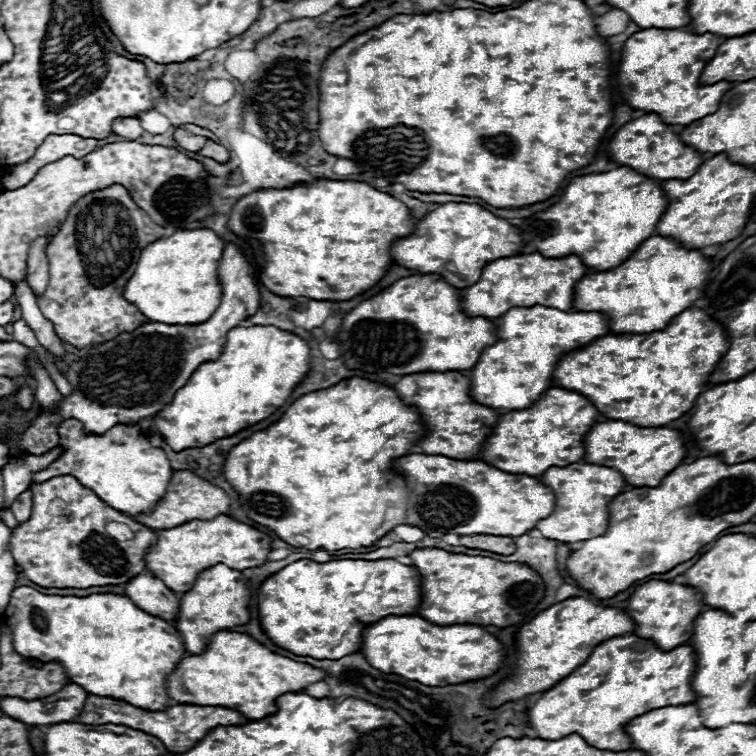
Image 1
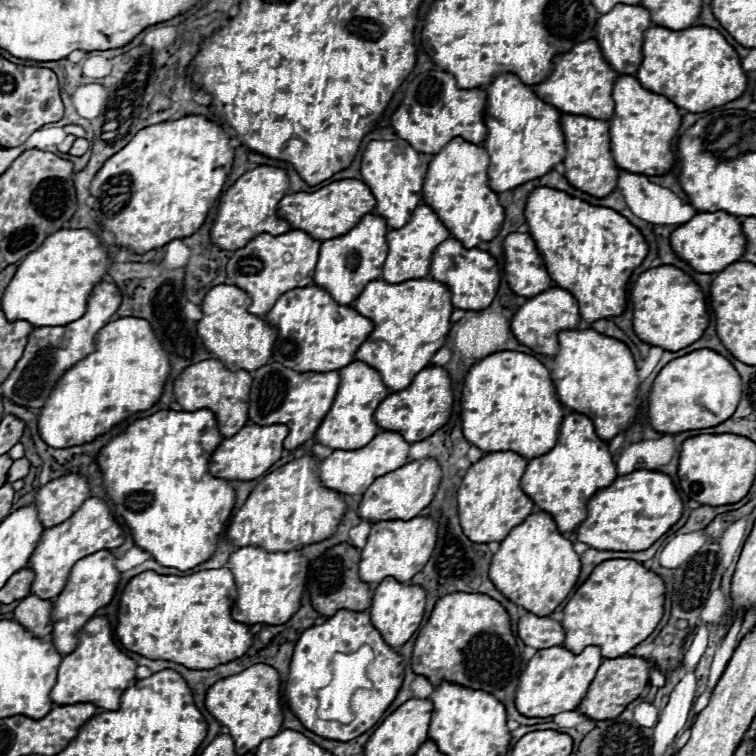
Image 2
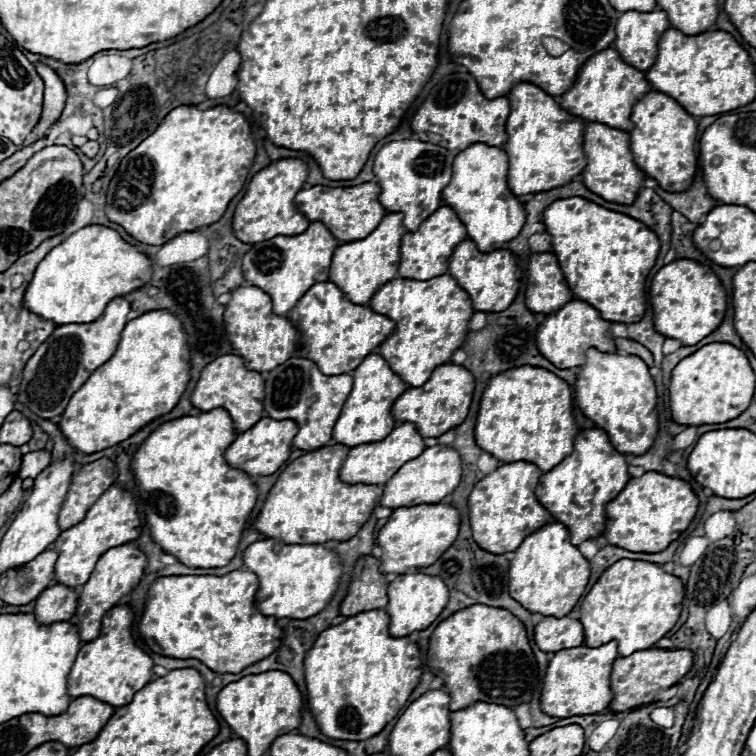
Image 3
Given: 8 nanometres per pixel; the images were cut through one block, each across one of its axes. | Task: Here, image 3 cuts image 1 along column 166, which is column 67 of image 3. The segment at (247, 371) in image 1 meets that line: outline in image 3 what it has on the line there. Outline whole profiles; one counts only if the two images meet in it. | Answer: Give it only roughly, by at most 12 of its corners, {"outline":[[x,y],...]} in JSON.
{"outline":[[128,320],[58,428],[92,454],[168,414],[190,380],[180,320]]}

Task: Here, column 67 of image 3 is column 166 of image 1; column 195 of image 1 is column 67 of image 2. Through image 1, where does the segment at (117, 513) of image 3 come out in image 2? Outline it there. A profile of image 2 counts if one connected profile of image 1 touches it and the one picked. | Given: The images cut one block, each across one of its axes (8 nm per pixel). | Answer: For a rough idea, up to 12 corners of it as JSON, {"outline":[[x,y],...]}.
{"outline":[[88,498],[46,528],[28,568],[50,600],[72,566],[124,544],[108,504]]}

